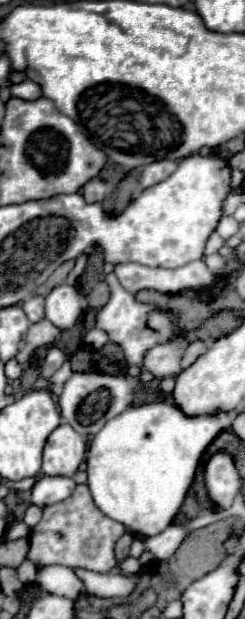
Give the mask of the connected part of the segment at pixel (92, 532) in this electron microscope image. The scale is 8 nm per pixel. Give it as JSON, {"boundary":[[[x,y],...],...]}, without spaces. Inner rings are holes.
{"boundary":[[[78,484],[70,498],[46,506],[42,520],[30,532],[30,552],[28,558],[36,562],[36,566],[62,564],[68,568],[86,568],[94,572],[110,572],[118,560],[114,556],[114,544],[126,532],[126,528],[102,514],[88,492],[86,484]]]}

